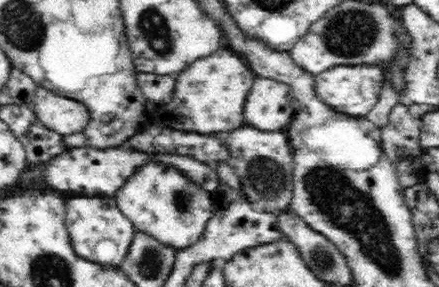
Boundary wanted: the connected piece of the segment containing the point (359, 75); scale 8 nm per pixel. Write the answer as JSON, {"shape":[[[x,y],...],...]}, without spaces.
{"shape":[[[340,65],[314,76],[314,81],[316,81],[314,92],[336,113],[364,117],[379,99],[380,91],[386,82],[384,76],[383,71],[373,65],[356,65],[356,67]]]}

